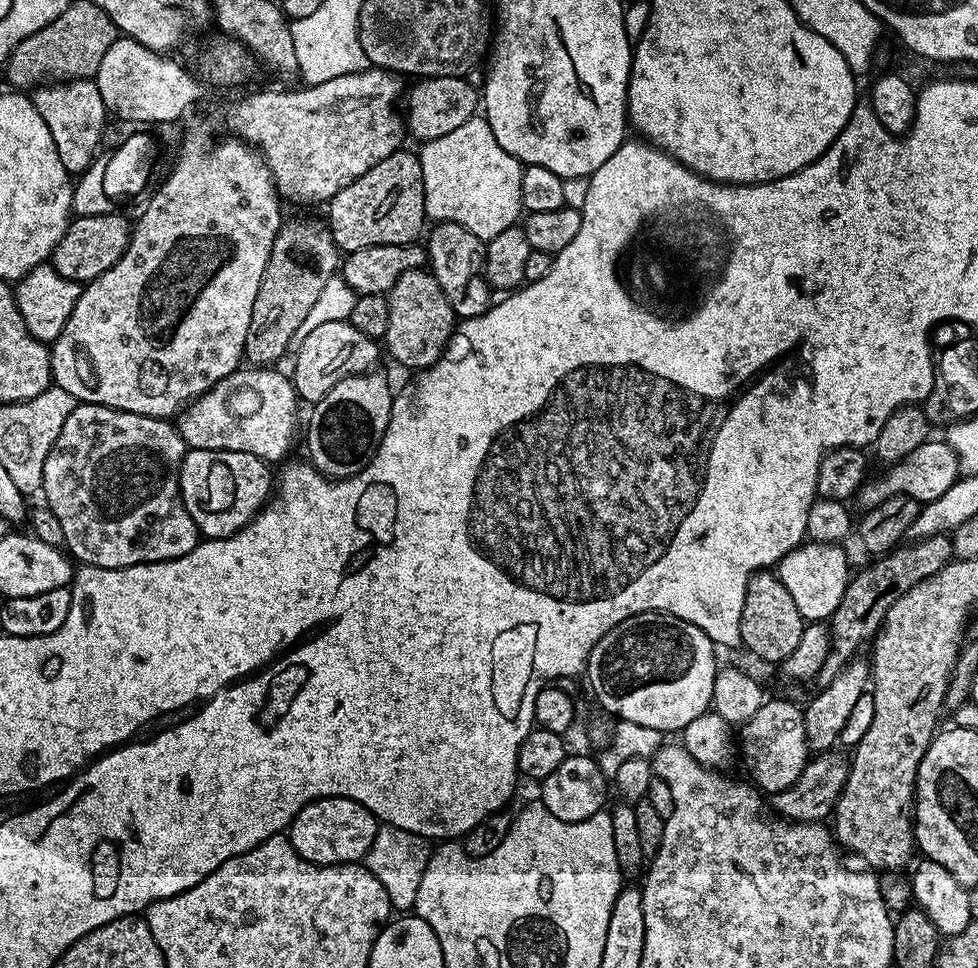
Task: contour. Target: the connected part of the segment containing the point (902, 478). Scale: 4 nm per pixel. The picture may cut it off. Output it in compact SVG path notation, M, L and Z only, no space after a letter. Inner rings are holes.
M930 438L925 444L918 446L918 450L914 450L897 464L887 465L881 476L873 475L865 480L858 493L861 509L867 510L878 506L891 496L909 496L918 502L942 498L942 494L946 494L946 490L950 490L950 486L956 483L961 475L960 460L947 442L936 439Z

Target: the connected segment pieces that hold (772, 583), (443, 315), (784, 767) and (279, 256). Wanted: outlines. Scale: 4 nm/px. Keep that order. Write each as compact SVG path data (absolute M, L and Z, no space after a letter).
M765 570L752 575L746 586L740 619L740 644L743 647L748 647L760 660L782 662L798 646L805 623L802 614L798 614L798 606L794 606L794 598L790 598L775 571Z
M415 268L406 270L406 274L398 278L398 282L387 293L387 298L387 308L390 310L390 323L384 337L387 355L389 352L404 368L428 368L443 356L458 323L455 310L450 306L446 294L442 294L442 286L438 286L431 271Z
M780 698L767 699L739 732L738 750L757 789L775 794L796 784L810 759L803 709L798 704Z
M285 219L281 223L270 250L270 262L266 262L266 274L262 274L262 286L258 286L258 298L254 298L254 314L250 314L250 330L244 343L244 360L249 365L272 366L287 354L288 347L290 352L298 326L302 326L306 313L341 264L342 253L323 219Z

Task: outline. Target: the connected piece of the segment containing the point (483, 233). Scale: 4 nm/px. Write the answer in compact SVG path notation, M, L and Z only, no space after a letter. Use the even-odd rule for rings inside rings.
M487 120L462 122L450 134L427 141L421 148L424 149L419 149L418 155L424 183L424 214L429 221L457 223L487 242L521 219L525 165L498 146Z

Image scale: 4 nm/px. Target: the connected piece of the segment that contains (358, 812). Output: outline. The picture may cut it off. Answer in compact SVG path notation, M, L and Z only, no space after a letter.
M326 796L310 802L292 819L290 843L302 859L311 864L356 864L367 857L376 837L378 821L366 806L341 796Z

